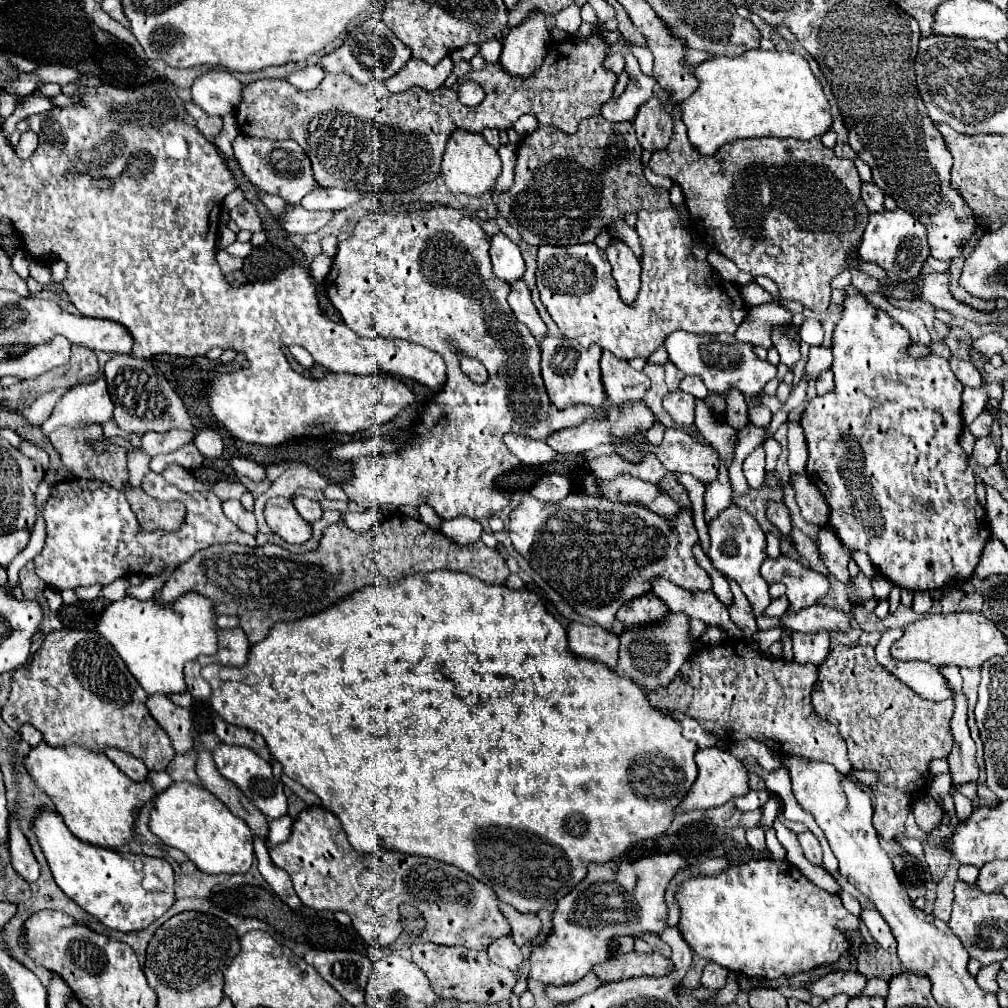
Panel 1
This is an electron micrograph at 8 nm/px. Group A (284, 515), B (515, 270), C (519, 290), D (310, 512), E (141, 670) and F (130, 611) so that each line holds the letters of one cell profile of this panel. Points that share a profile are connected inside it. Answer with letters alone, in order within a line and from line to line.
A
B
C
D
E F

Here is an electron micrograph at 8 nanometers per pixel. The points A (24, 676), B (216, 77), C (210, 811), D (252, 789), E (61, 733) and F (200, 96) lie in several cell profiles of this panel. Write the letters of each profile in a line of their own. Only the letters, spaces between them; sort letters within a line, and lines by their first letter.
A E
B F
C
D

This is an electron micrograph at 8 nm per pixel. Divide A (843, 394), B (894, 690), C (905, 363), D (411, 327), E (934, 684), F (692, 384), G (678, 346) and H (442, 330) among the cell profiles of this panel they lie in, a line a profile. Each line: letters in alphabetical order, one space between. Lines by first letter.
A C
B
D H
E
F
G

